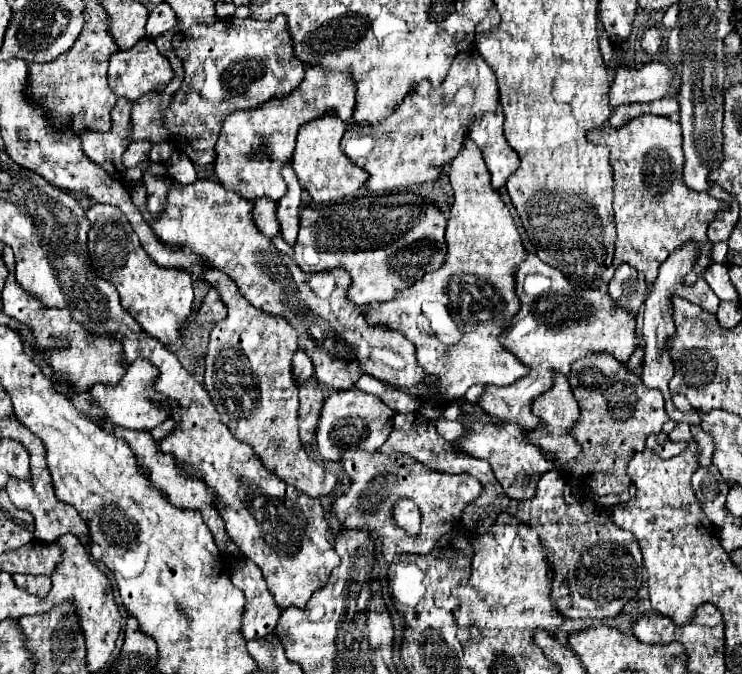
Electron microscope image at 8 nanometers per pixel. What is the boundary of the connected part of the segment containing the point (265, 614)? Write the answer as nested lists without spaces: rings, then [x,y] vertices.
[[[244,557],[236,559],[232,565],[232,583],[238,589],[242,589],[246,597],[246,607],[242,617],[244,639],[250,639],[250,637],[258,639],[272,633],[280,617],[280,609],[276,607],[272,595],[268,593],[268,587],[260,569]]]

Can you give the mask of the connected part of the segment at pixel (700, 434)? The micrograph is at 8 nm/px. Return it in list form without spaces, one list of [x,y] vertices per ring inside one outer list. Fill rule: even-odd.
[[[690,425],[691,432],[696,435],[696,441],[700,441],[700,457],[698,463],[700,465],[708,465],[710,457],[712,457],[712,437],[704,435],[704,431],[699,425]]]

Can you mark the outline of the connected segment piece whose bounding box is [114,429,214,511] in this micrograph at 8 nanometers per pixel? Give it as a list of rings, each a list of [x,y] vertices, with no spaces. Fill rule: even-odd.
[[[114,429],[114,433],[122,439],[126,439],[126,443],[132,447],[132,451],[138,457],[140,467],[144,469],[144,473],[148,473],[148,477],[152,479],[154,487],[160,489],[168,501],[176,507],[184,507],[184,509],[206,509],[206,507],[214,507],[214,493],[198,479],[190,479],[184,471],[178,471],[174,465],[174,457],[172,455],[164,455],[158,451],[158,443],[150,437],[148,431],[130,431],[130,429]]]

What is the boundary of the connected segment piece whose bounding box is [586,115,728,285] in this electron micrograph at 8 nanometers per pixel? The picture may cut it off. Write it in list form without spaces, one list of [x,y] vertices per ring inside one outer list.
[[[640,115],[618,129],[592,129],[588,141],[606,145],[610,149],[610,165],[614,169],[614,215],[616,215],[616,249],[614,265],[628,263],[646,275],[646,283],[652,285],[660,263],[688,239],[706,243],[706,263],[696,263],[684,277],[686,285],[692,285],[702,277],[702,271],[712,263],[712,245],[706,237],[708,223],[714,213],[726,209],[724,201],[710,197],[708,193],[690,191],[682,181],[682,131],[680,123],[672,123],[668,117]]]

